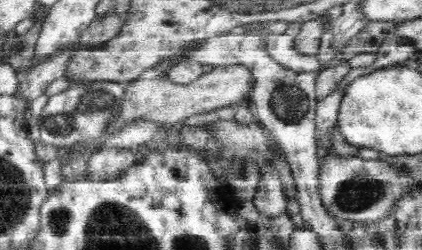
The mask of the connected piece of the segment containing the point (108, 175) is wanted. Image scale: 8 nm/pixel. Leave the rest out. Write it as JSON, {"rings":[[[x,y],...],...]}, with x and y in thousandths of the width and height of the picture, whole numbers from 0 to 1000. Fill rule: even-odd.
{"rings":[[[249,596],[223,608],[204,644],[204,720],[239,728],[282,712],[322,656],[313,600]]]}

